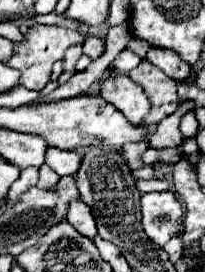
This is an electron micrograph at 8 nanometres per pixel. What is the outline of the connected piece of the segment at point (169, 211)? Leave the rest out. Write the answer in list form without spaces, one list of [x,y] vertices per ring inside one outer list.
[[[150,192],[142,196],[142,226],[158,246],[182,234],[182,218],[184,208],[174,192]]]

